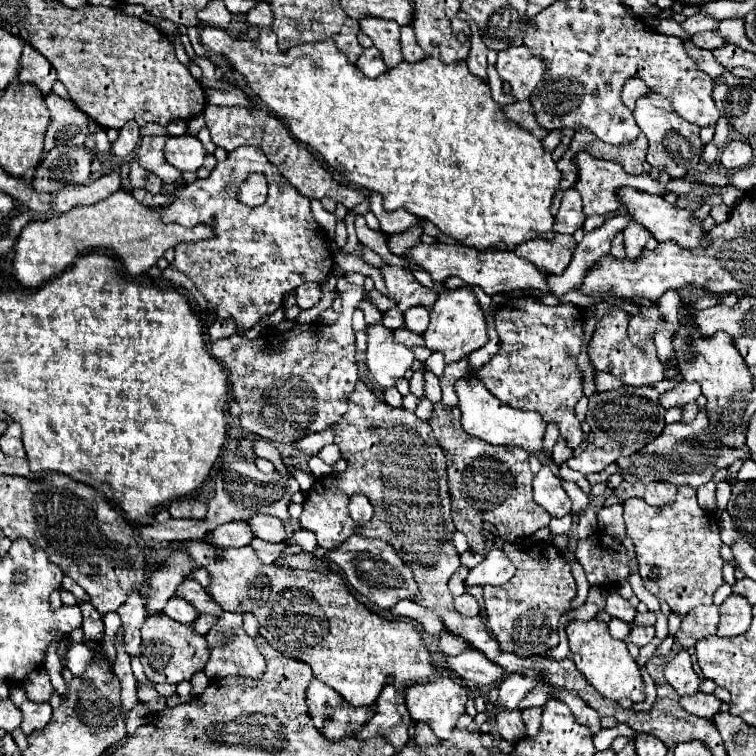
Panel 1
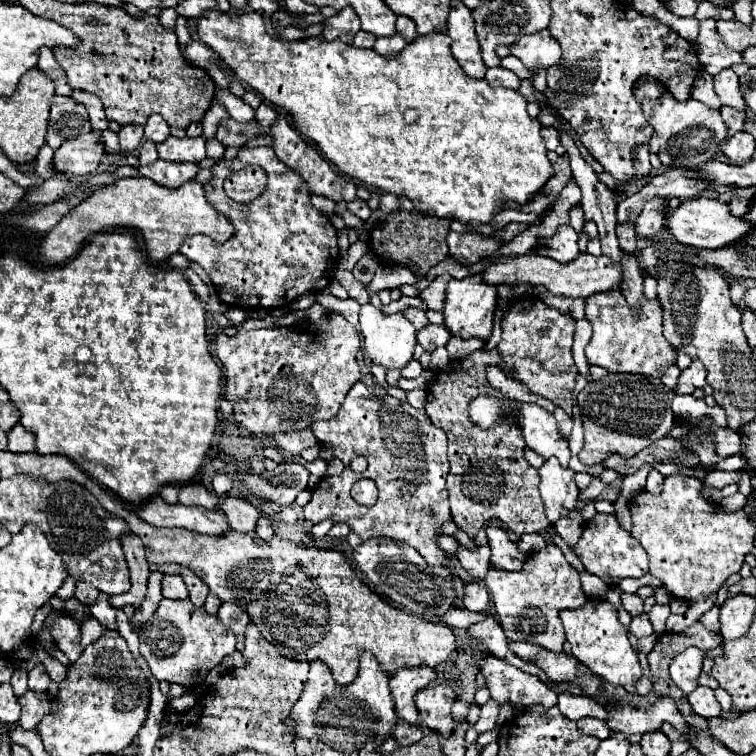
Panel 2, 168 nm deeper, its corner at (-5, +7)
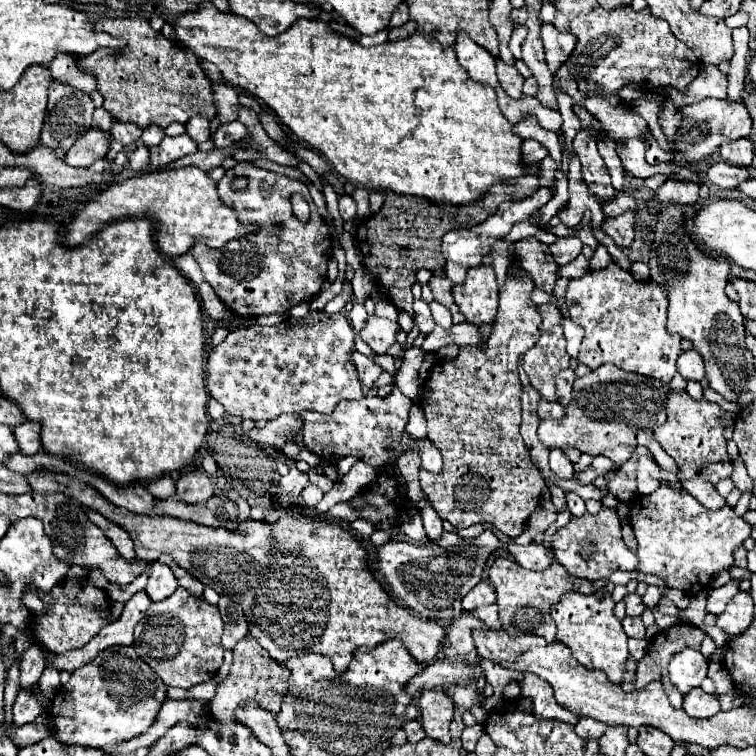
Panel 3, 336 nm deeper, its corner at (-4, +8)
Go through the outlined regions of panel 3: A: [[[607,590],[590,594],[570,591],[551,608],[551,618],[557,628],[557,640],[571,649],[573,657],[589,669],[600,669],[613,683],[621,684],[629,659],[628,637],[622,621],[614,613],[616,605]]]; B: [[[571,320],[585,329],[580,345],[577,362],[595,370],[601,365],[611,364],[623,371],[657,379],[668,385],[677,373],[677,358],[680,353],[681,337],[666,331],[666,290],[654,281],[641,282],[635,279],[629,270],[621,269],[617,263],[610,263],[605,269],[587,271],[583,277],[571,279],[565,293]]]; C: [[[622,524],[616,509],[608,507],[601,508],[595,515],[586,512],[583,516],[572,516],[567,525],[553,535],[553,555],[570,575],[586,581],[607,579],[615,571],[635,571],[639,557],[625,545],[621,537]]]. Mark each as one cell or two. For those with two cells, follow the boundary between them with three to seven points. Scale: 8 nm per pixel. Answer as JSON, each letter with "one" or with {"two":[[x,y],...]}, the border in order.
{"A":"one","B":"one","C":"one"}

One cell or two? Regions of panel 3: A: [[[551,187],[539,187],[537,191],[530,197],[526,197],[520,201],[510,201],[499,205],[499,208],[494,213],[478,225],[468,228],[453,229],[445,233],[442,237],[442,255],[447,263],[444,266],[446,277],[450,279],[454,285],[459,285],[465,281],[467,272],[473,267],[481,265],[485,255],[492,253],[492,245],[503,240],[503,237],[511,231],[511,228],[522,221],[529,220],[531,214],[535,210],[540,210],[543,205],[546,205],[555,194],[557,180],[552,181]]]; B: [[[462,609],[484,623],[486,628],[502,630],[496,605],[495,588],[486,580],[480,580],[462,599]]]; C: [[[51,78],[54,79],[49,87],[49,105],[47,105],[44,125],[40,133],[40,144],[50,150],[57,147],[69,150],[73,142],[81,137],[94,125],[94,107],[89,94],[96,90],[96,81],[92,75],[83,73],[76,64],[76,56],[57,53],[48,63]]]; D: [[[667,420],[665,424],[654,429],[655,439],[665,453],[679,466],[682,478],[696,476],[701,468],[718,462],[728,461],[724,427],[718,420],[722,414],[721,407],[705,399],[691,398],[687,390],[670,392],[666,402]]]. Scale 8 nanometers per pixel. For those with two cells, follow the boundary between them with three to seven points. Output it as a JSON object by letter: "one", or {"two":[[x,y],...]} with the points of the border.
{"A":"one","B":{"two":[[495,603],[492,602],[478,606],[465,612]]},"C":{"two":[[54,80],[70,84],[74,88],[88,94]]},"D":"one"}

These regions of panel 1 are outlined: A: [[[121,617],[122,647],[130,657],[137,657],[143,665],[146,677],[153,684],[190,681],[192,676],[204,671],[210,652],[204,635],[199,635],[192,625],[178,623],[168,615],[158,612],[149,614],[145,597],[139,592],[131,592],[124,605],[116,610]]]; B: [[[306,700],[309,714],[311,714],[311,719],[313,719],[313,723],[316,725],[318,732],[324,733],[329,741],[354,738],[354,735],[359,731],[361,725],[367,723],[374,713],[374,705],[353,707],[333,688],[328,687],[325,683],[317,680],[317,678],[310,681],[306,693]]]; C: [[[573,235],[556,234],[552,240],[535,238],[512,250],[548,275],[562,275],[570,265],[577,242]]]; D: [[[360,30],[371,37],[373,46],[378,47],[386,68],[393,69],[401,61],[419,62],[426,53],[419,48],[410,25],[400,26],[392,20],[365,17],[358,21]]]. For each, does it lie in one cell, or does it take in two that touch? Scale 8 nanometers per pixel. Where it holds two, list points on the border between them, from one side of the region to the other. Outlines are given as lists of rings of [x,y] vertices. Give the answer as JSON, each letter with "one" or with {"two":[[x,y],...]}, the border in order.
{"A":{"two":[[149,615],[140,626],[139,656]]},"B":"one","C":"one","D":{"two":[[401,26],[399,30],[400,52],[404,60]]}}

